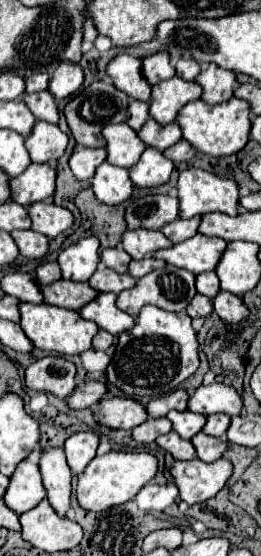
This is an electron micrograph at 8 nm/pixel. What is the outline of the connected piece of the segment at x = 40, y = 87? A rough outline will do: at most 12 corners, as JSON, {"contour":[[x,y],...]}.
{"contour":[[36,73],[26,79],[28,93],[48,89],[48,75]]}

